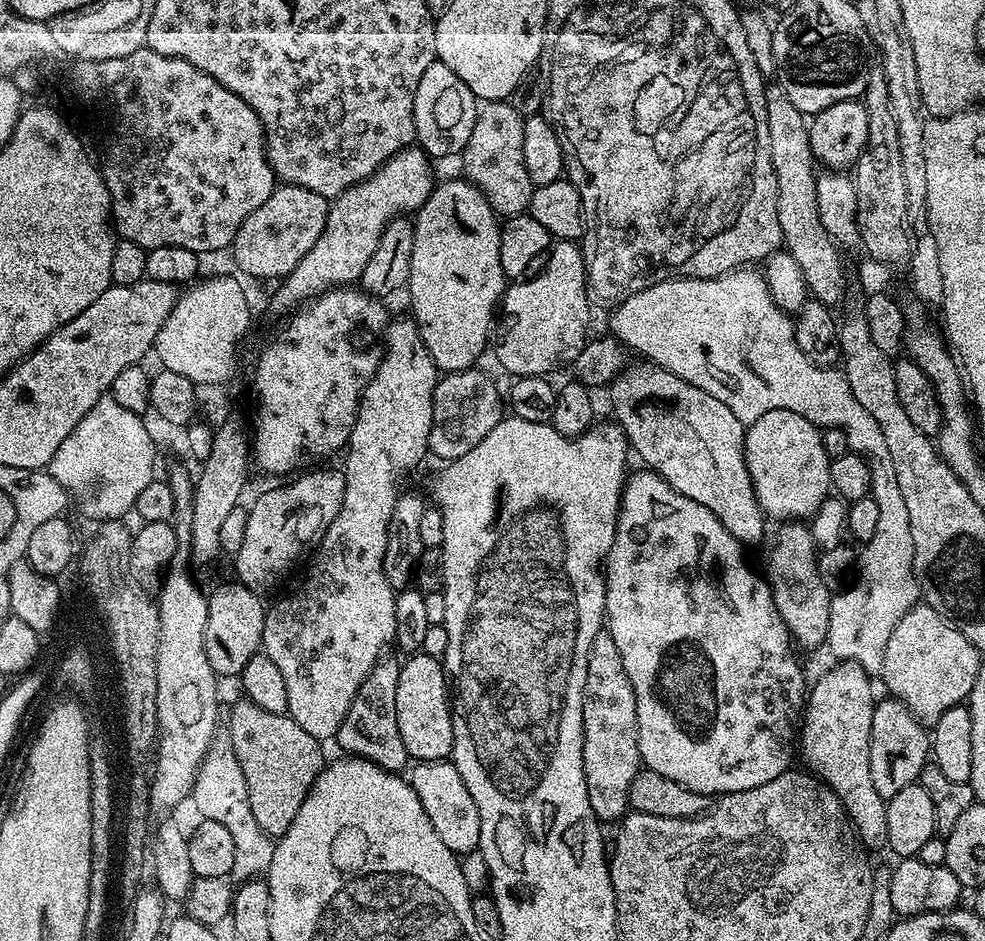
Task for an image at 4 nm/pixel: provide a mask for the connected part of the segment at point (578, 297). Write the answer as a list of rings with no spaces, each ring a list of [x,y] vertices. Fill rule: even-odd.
[[[557,240],[551,245],[543,264],[544,269],[537,276],[529,275],[519,282],[509,283],[502,297],[504,317],[501,320],[499,317],[498,320],[500,337],[497,340],[495,337],[494,348],[496,344],[497,362],[509,372],[509,377],[512,378],[517,376],[548,376],[555,368],[560,368],[563,364],[571,365],[578,358],[579,352],[589,339],[588,272],[584,268],[584,254],[581,245],[571,240]]]

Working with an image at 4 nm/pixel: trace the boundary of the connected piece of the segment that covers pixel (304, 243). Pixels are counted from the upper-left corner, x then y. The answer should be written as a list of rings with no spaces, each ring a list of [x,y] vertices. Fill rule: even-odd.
[[[281,183],[238,226],[238,234],[234,234],[230,245],[232,260],[248,276],[253,276],[256,280],[279,281],[281,278],[288,276],[302,258],[318,242],[318,234],[326,226],[326,218],[330,207],[329,200],[322,194],[314,194],[314,190],[306,190],[302,186]]]

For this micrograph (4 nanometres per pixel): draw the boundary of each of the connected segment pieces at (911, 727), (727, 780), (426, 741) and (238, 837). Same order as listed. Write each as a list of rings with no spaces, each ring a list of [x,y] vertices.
[[[895,698],[881,699],[876,705],[870,726],[870,778],[888,801],[898,790],[917,783],[920,772],[930,760],[930,732],[925,725],[914,718],[904,703]]]
[[[633,471],[625,479],[624,492],[620,495],[620,510],[616,513],[616,533],[604,566],[606,631],[618,645],[626,678],[630,678],[630,686],[634,686],[641,765],[654,770],[654,774],[662,774],[662,778],[678,782],[678,786],[686,786],[698,794],[706,794],[713,798],[730,792],[754,790],[754,786],[770,782],[773,774],[789,771],[791,764],[788,763],[792,760],[792,752],[794,756],[792,716],[799,717],[806,703],[804,672],[792,653],[793,641],[774,606],[772,589],[769,588],[767,579],[761,573],[759,576],[744,561],[744,556],[740,553],[743,552],[742,546],[734,538],[734,534],[730,534],[730,530],[726,530],[726,526],[722,526],[722,522],[718,522],[718,518],[714,518],[714,514],[710,514],[706,506],[678,494],[678,490],[671,488],[657,472],[643,471]]]
[[[412,654],[401,663],[396,699],[398,730],[413,761],[448,760],[454,746],[450,681],[439,659]]]
[[[220,726],[216,729],[216,737],[212,739],[204,761],[200,763],[192,787],[190,804],[201,812],[199,815],[203,819],[213,820],[226,826],[226,831],[234,837],[234,866],[231,874],[233,881],[243,882],[263,877],[267,873],[276,846],[273,837],[267,836],[262,826],[258,826],[258,821],[254,818],[254,810],[250,810],[246,778],[242,774],[242,766],[238,766],[238,758],[234,754],[234,746],[230,742],[227,727]]]

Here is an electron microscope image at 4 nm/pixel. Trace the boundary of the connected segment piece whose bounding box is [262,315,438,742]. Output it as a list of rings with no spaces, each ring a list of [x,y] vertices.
[[[404,316],[397,320],[396,317],[389,319],[384,330],[380,365],[360,396],[356,421],[346,445],[348,457],[342,467],[342,506],[320,543],[315,545],[316,557],[300,589],[282,597],[264,613],[262,652],[270,658],[270,662],[274,662],[274,666],[278,666],[286,682],[287,715],[298,722],[306,734],[321,742],[331,741],[335,737],[346,718],[346,710],[350,710],[350,702],[354,702],[354,694],[358,694],[358,686],[362,686],[366,674],[370,674],[376,661],[385,655],[387,648],[384,647],[396,639],[396,592],[384,573],[386,538],[390,514],[394,514],[394,502],[402,492],[400,479],[423,456],[429,455],[432,399],[438,379],[436,363],[422,342],[416,321]]]

